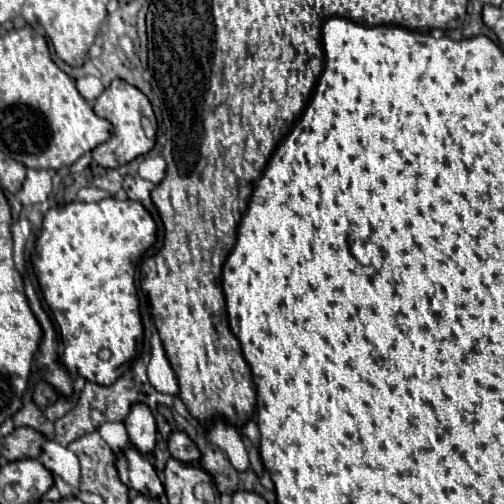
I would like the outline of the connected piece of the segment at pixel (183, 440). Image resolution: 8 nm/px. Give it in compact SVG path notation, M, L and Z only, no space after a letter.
M175 431L169 437L169 451L175 459L183 461L183 463L197 463L201 459L201 451L199 447L189 439L187 433L183 431Z

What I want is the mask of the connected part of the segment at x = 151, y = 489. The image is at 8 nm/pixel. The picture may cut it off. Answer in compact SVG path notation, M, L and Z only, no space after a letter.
M129 447L119 459L117 459L117 471L121 481L129 487L135 489L137 493L145 497L153 497L159 501L161 495L165 495L165 487L161 479L155 473L155 467L149 463L147 457L143 457L139 451Z

